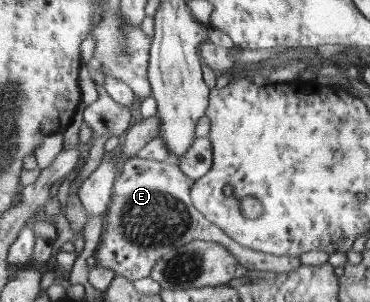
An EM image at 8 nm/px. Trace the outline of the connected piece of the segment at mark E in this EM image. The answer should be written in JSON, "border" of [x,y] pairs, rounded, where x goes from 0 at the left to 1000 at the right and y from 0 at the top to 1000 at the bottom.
{"border":[[[359,517],[341,526],[330,550],[330,573],[314,589],[305,636],[303,675],[284,715],[276,791],[254,838],[262,874],[295,887],[314,907],[324,907],[351,930],[381,927],[411,914],[424,868],[451,838],[473,821],[489,821],[524,795],[573,795],[611,815],[635,854],[670,894],[722,894],[749,907],[757,901],[792,901],[816,881],[808,851],[749,848],[719,834],[700,834],[681,821],[657,815],[646,798],[624,788],[600,755],[570,735],[554,712],[543,709],[524,682],[519,656],[516,593],[489,563],[476,533],[416,533]]]}

